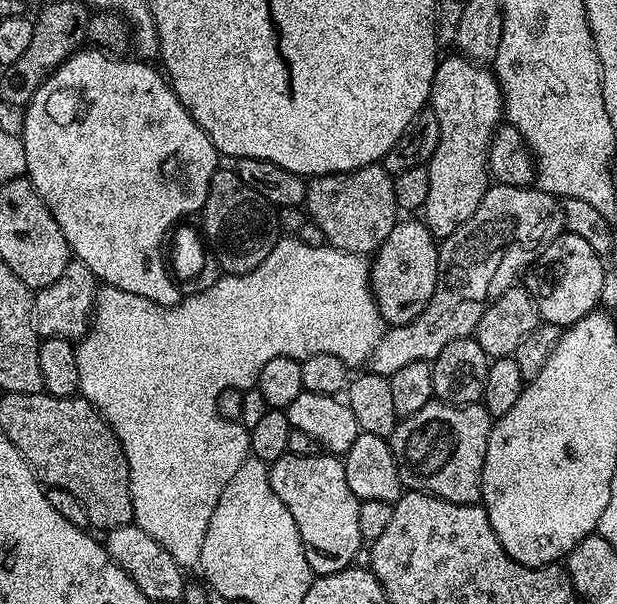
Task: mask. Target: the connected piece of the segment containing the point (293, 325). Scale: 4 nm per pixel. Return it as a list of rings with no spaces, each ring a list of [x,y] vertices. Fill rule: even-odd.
[[[281,238],[273,246],[273,250],[269,254],[269,258],[265,258],[265,262],[261,262],[259,268],[254,268],[252,272],[246,272],[244,276],[232,276],[230,274],[220,275],[219,281],[214,284],[209,290],[198,292],[192,296],[180,299],[179,303],[173,308],[166,308],[157,302],[149,302],[149,298],[141,298],[137,294],[129,294],[125,290],[117,290],[116,288],[108,288],[106,286],[100,287],[95,294],[95,306],[93,309],[93,323],[86,329],[85,335],[78,341],[75,353],[77,354],[77,378],[79,379],[79,392],[84,400],[88,400],[96,410],[105,418],[105,422],[113,430],[113,434],[117,434],[117,438],[121,442],[121,450],[125,450],[125,458],[129,462],[129,494],[133,502],[133,514],[135,515],[134,523],[141,530],[145,530],[145,534],[149,534],[157,542],[161,542],[161,546],[165,546],[165,550],[169,550],[169,554],[174,558],[179,567],[184,570],[194,569],[198,565],[201,558],[201,546],[205,543],[205,530],[209,530],[209,518],[213,518],[213,510],[217,507],[217,502],[221,498],[221,494],[225,490],[225,486],[229,486],[229,478],[233,478],[233,474],[237,474],[237,469],[241,466],[241,462],[245,462],[248,456],[251,455],[251,433],[244,428],[242,424],[234,420],[223,420],[217,414],[215,403],[217,398],[230,388],[238,388],[246,390],[254,388],[259,383],[259,375],[265,362],[269,362],[272,358],[278,356],[288,356],[294,360],[302,362],[306,356],[312,356],[320,352],[321,354],[333,354],[337,358],[341,358],[341,362],[345,362],[349,366],[355,364],[366,365],[370,361],[373,350],[377,346],[377,342],[381,342],[385,331],[385,321],[383,315],[379,312],[379,308],[375,305],[375,297],[371,295],[371,270],[369,267],[369,260],[367,256],[358,256],[352,252],[343,252],[339,248],[332,248],[324,246],[321,248],[314,248],[313,246],[305,246],[305,242],[301,242],[298,238]]]

